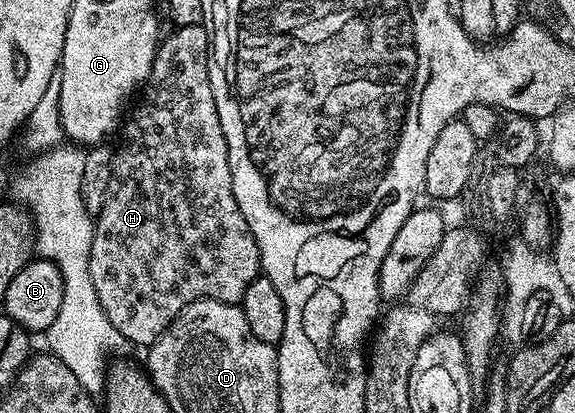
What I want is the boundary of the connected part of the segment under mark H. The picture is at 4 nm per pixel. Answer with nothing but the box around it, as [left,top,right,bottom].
[88,23,262,345]

